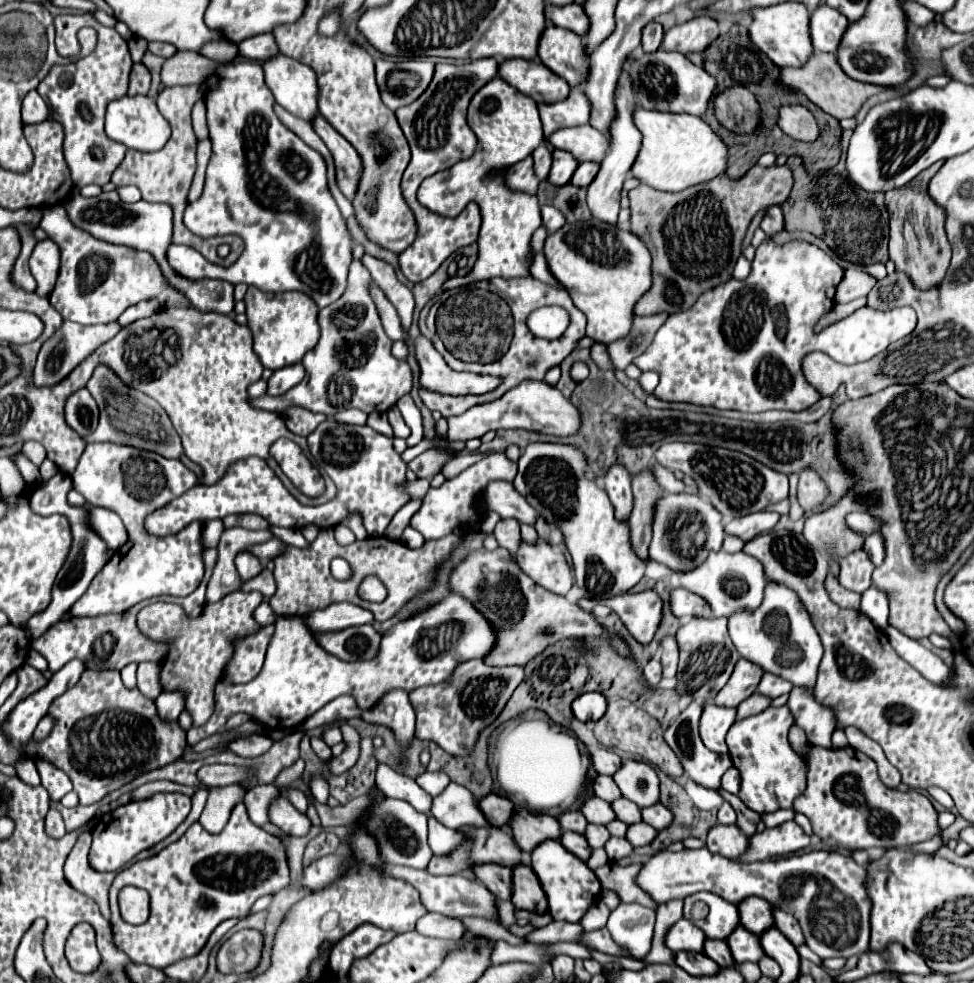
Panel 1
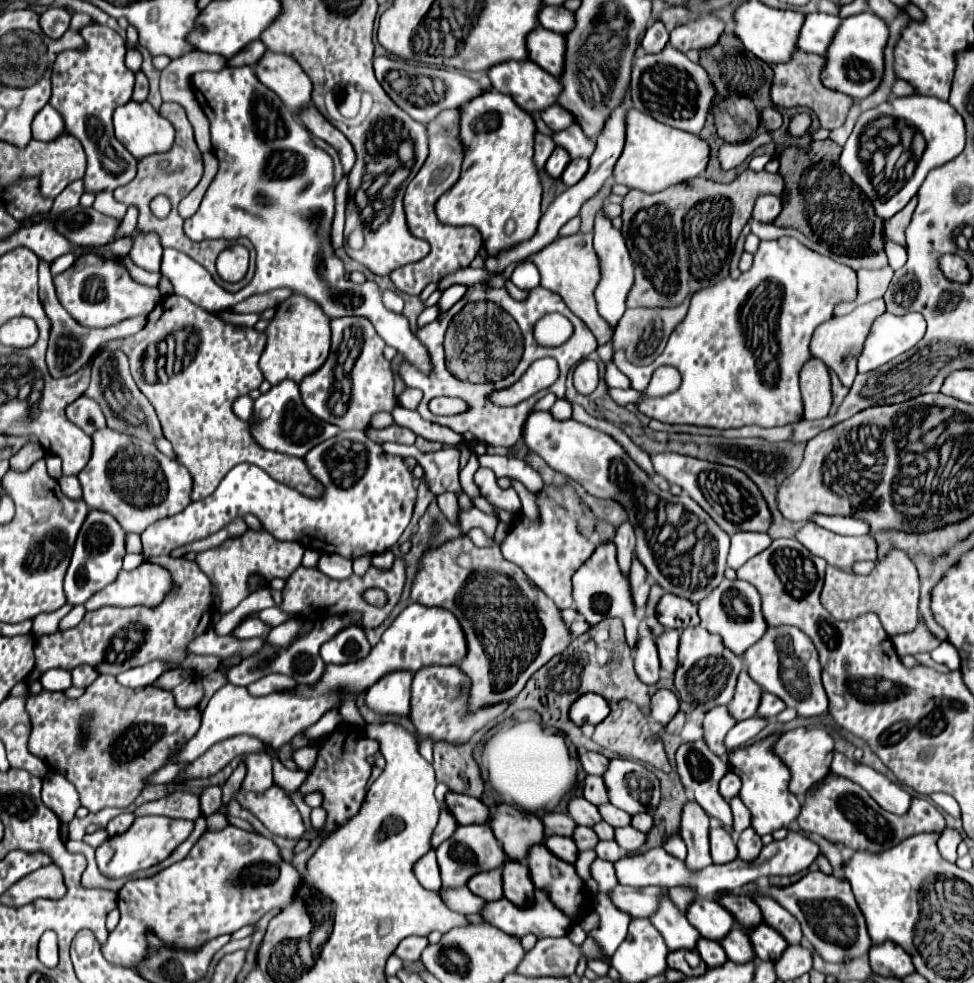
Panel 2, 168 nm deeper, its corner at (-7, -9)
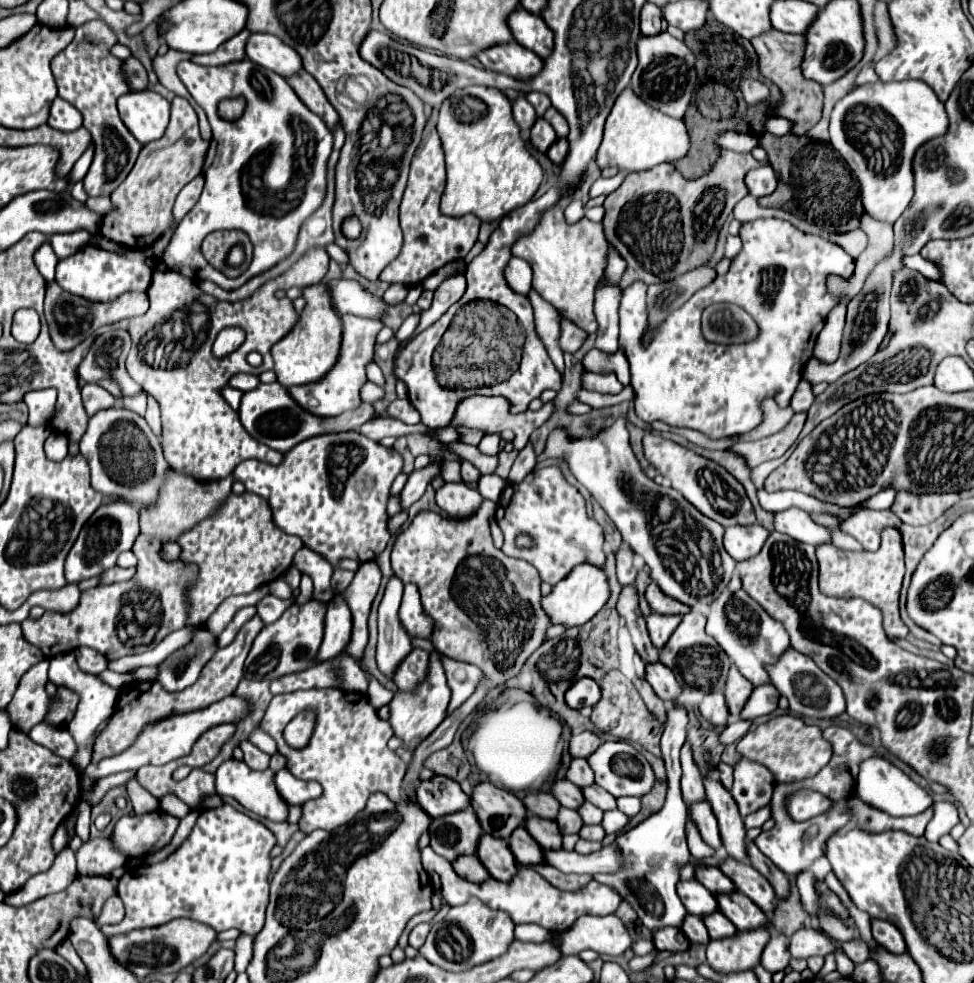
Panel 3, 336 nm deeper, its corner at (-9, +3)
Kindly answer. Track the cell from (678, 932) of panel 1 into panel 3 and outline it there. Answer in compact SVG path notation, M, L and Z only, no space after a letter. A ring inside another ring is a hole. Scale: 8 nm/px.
M672 707L668 711L668 721L666 729L662 735L662 759L666 765L666 777L668 777L668 793L666 801L660 811L652 813L646 817L642 823L636 827L622 831L614 847L622 855L620 869L616 873L606 873L606 875L596 875L594 879L606 887L612 887L618 891L622 901L630 903L630 907L636 911L638 919L648 927L680 927L680 919L684 919L686 911L684 905L680 903L680 897L676 895L676 883L680 881L680 869L690 861L690 851L686 845L686 821L688 821L688 809L682 799L680 791L680 777L682 777L682 767L680 767L680 749L686 741L686 731L688 731L688 717L684 707Z

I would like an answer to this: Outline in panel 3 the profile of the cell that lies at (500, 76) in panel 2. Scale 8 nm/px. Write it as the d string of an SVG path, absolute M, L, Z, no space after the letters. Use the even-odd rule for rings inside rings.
M516 41L492 45L480 51L476 59L486 69L510 75L514 79L530 79L532 75L538 75L542 67L542 59L526 47L520 47Z

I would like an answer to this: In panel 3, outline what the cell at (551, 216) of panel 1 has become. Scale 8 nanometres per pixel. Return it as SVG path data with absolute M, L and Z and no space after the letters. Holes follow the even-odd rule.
M578 197L572 199L572 203L564 209L564 215L566 215L566 221L568 221L568 223L580 221L580 219L584 217L584 203L582 203Z

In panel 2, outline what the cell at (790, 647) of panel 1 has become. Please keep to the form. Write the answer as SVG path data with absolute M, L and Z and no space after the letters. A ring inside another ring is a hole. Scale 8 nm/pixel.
M768 625L764 637L744 653L744 661L746 661L746 669L748 669L750 677L756 683L760 683L760 687L764 691L778 695L788 707L796 709L800 717L816 717L816 715L822 715L828 711L828 697L822 687L822 665L818 659L818 651L816 651L814 643L810 639L806 639L806 635L798 627L794 627L794 625L770 627Z

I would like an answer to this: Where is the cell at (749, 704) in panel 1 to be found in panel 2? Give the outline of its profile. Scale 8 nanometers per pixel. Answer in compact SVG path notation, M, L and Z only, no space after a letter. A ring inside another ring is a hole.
M758 715L750 717L750 719L744 719L744 721L738 721L736 727L726 735L726 747L736 749L736 747L744 745L752 737L756 737L766 725L768 725L768 719L762 719Z

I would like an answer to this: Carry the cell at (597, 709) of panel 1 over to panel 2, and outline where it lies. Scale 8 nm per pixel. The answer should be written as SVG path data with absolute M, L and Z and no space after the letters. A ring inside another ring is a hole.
M590 693L590 695L582 695L582 697L572 705L572 709L570 709L570 719L572 719L576 725L580 725L580 727L582 727L584 723L596 725L596 723L600 723L600 721L604 721L604 719L608 717L608 711L610 711L608 701L602 699L600 695Z

